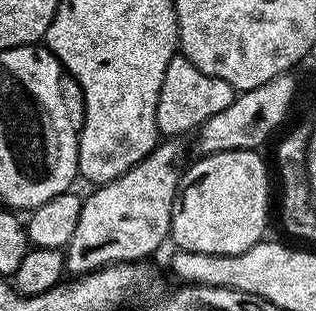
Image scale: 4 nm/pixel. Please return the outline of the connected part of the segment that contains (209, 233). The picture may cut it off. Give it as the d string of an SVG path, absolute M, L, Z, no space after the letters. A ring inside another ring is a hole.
M260 150L256 151L216 151L213 155L206 155L204 157L198 158L196 161L198 163L190 162L188 166L186 166L183 172L183 182L177 193L177 201L173 204L173 225L171 228L171 239L172 242L177 242L176 246L183 251L190 251L191 253L211 253L212 255L238 255L239 253L243 253L247 249L251 249L256 243L262 242L263 236L261 235L265 231L265 222L269 219L269 171L265 168L265 163L261 160L262 152Z

